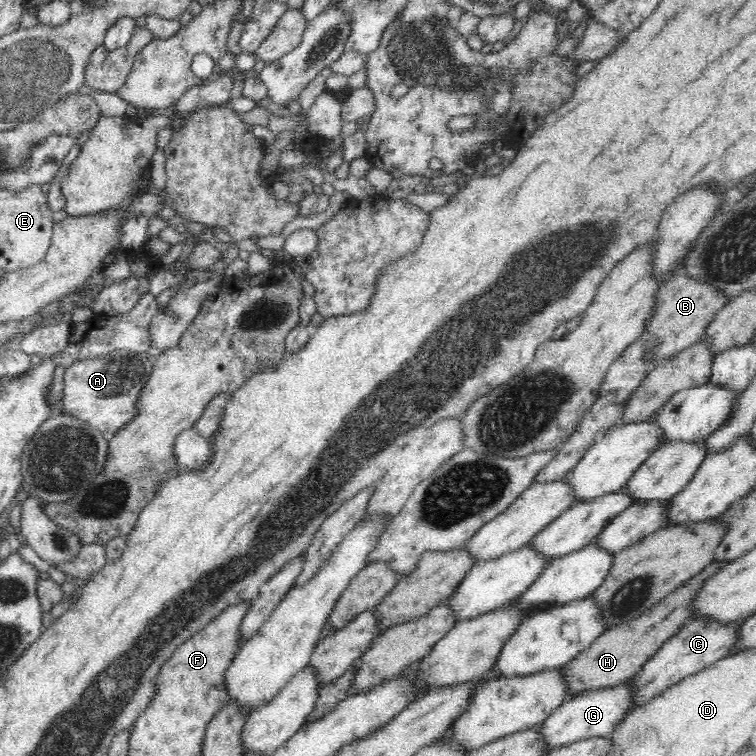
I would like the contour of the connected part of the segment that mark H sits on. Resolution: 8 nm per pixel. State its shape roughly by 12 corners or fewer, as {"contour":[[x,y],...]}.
{"contour":[[703,578],[604,630],[561,668],[570,700],[631,679],[686,624]]}

